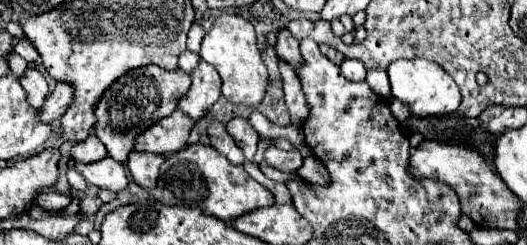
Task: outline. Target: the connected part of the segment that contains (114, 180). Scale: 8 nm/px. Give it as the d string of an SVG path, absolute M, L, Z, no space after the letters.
M109 156L103 158L103 160L91 162L91 164L75 164L75 170L81 172L81 176L89 184L93 184L97 188L107 188L107 190L113 190L113 192L123 190L129 182L125 168Z

